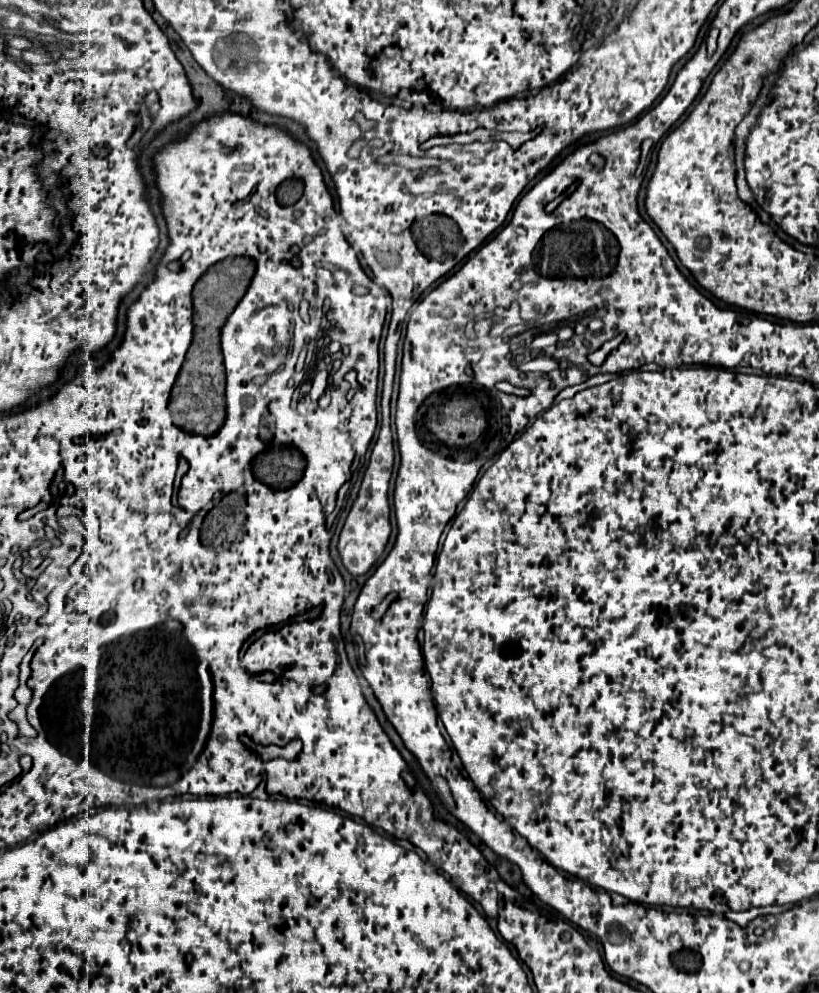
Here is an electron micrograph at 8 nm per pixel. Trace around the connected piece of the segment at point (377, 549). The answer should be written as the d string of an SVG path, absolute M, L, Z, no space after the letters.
M390 329L390 335L387 336L384 349L384 389L380 405L382 405L382 425L380 425L380 435L378 443L372 451L370 465L366 469L360 493L348 513L348 519L344 523L344 529L340 533L340 543L338 551L342 557L344 567L352 575L364 575L384 553L386 543L390 539L390 505L388 505L388 485L392 477L392 467L394 467L394 445L392 445L392 433L390 433L390 401L393 392L393 383L395 376L395 365L400 336L396 335L396 329Z

